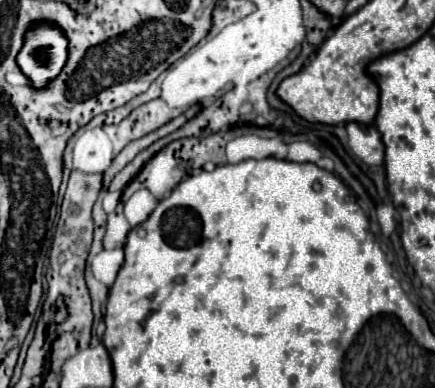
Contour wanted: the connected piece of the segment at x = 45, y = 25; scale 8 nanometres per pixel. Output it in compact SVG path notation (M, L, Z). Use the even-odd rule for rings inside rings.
M50 20L36 22L26 32L24 46L16 60L34 90L46 88L68 62L68 38L64 30ZM40 48L44 54L40 54Z

